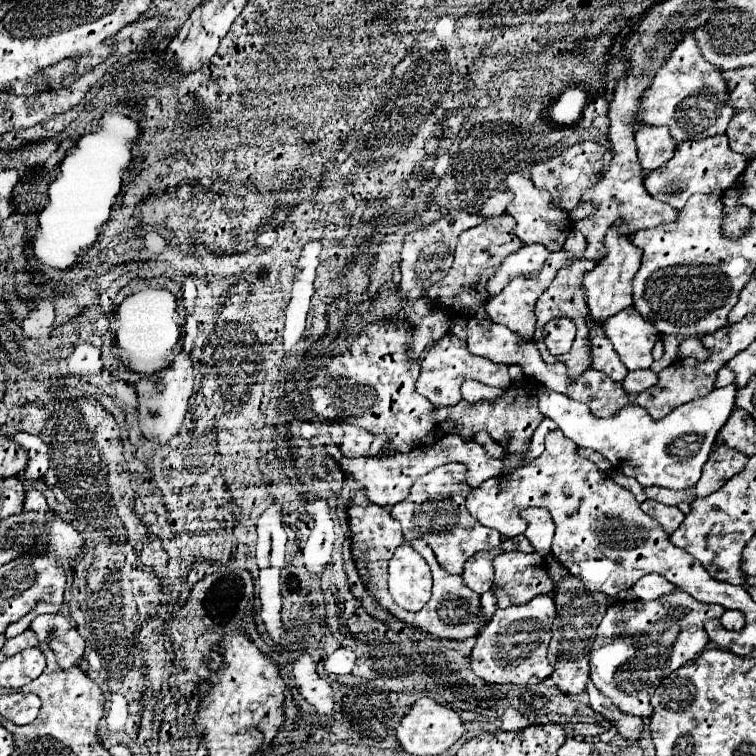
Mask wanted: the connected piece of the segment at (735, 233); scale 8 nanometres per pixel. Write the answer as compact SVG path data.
M730 187L724 193L722 201L726 205L726 217L724 217L722 229L730 237L740 237L750 227L750 213L752 211L748 207L742 207L736 203L736 187Z

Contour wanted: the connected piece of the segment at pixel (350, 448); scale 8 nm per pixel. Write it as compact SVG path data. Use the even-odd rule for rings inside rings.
M352 421L344 423L344 437L340 443L340 451L346 457L372 457L386 449L386 437L378 437L368 433L362 427L356 427Z

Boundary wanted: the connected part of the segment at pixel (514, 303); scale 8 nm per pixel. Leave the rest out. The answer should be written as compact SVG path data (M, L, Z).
M558 251L558 253L552 253L548 257L548 261L544 263L542 271L534 277L518 277L518 279L512 279L504 289L502 293L494 295L488 305L486 305L486 313L488 317L494 321L494 323L500 323L500 325L506 325L508 329L512 329L514 333L526 337L526 339L532 339L534 335L534 327L536 327L536 317L534 317L534 305L538 301L538 297L548 289L548 285L552 283L552 279L556 277L556 271L562 267L562 265L568 265L570 263L570 255L564 253L564 251Z

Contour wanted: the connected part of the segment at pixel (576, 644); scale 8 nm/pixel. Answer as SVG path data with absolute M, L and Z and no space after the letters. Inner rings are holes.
M568 577L556 587L554 595L556 615L554 627L552 627L552 641L548 645L548 659L554 667L552 681L556 687L566 695L580 695L588 681L588 653L590 653L590 639L594 639L594 627L602 621L602 615L606 613L606 595L586 591L580 579Z

